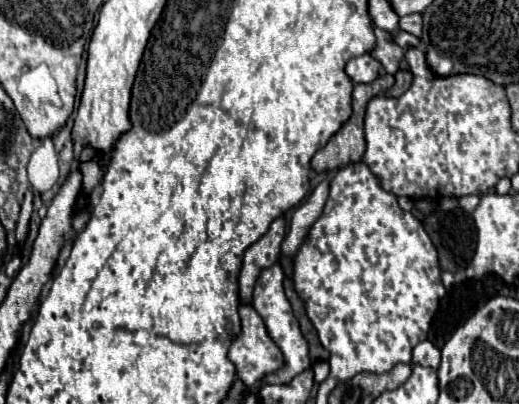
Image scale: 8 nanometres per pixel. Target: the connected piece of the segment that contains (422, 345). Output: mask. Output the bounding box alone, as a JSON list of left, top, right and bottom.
[411,340,441,368]

